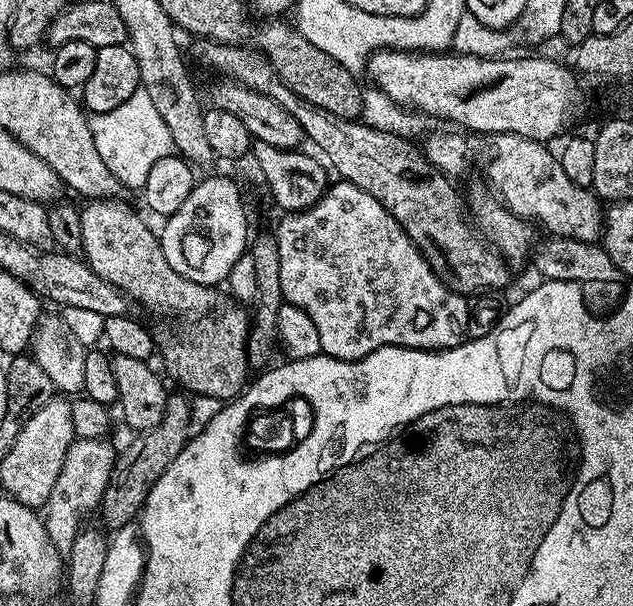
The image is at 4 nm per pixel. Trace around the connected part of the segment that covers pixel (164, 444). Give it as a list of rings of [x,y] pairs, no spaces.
[[[174,392],[167,399],[167,411],[163,411],[159,427],[151,427],[145,433],[136,434],[132,438],[134,441],[125,450],[120,450],[118,459],[113,464],[113,474],[107,483],[107,491],[103,491],[99,506],[99,514],[105,520],[106,530],[114,531],[138,520],[149,494],[149,486],[154,485],[159,475],[163,475],[163,471],[171,467],[171,463],[175,463],[175,455],[179,455],[179,451],[183,451],[183,447],[191,440],[191,401],[184,392],[177,392],[179,393]]]

